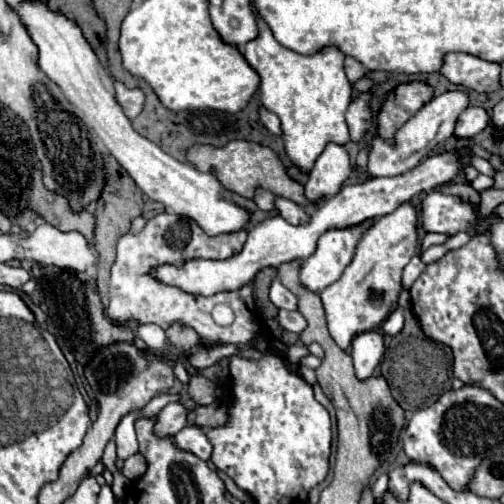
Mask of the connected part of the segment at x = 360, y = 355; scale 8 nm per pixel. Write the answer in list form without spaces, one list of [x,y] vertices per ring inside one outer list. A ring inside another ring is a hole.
[[[378,330],[356,336],[356,340],[352,342],[352,358],[354,358],[356,378],[360,378],[360,380],[370,378],[374,374],[376,366],[380,364],[382,354],[384,354],[384,340]]]

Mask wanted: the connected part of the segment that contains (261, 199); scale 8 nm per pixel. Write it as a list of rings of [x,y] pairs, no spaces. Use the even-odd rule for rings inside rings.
[[[256,188],[256,194],[254,194],[254,204],[260,208],[260,210],[274,210],[274,194],[268,192],[268,190],[262,190],[262,188]]]

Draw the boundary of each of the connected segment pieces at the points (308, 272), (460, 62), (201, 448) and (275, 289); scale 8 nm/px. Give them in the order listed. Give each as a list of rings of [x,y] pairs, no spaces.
[[[368,220],[368,224],[360,224],[360,228],[332,230],[320,236],[316,252],[300,266],[302,286],[310,292],[320,294],[326,286],[334,284],[350,264],[362,232],[368,230],[370,224],[372,220]]]
[[[446,54],[440,74],[476,92],[494,92],[500,88],[500,64],[472,54]]]
[[[186,426],[186,428],[182,428],[174,436],[174,442],[176,442],[176,446],[180,450],[192,452],[200,460],[208,460],[210,454],[212,454],[212,444],[206,440],[204,430],[200,430],[198,426]]]
[[[276,278],[270,286],[270,300],[276,308],[286,308],[286,310],[296,310],[298,300],[292,292],[288,292],[288,288]]]

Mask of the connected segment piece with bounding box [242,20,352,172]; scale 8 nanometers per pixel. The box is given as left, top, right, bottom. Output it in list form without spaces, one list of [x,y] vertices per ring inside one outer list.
[[[260,20],[258,28],[260,36],[244,46],[242,56],[260,76],[258,92],[262,106],[274,112],[282,122],[286,156],[302,172],[310,172],[316,158],[330,142],[340,146],[350,142],[344,112],[352,100],[352,86],[344,74],[344,54],[336,48],[324,48],[324,52],[316,56],[300,56],[276,44],[272,32],[268,32],[268,26],[260,24]]]

